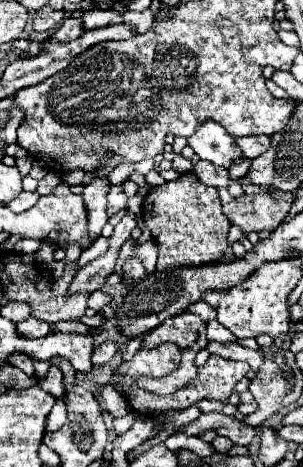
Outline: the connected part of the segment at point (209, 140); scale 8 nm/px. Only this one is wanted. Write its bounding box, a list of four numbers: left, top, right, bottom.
[189,121,245,169]

